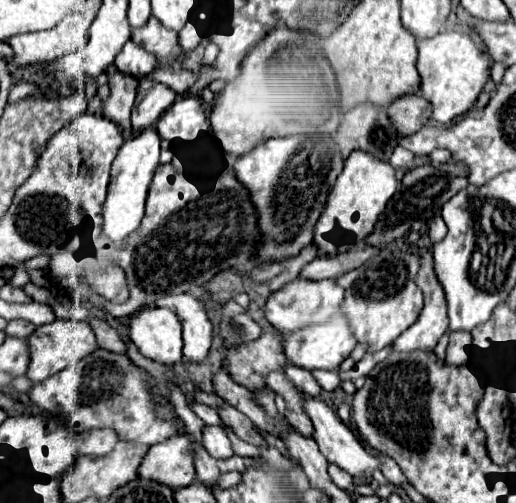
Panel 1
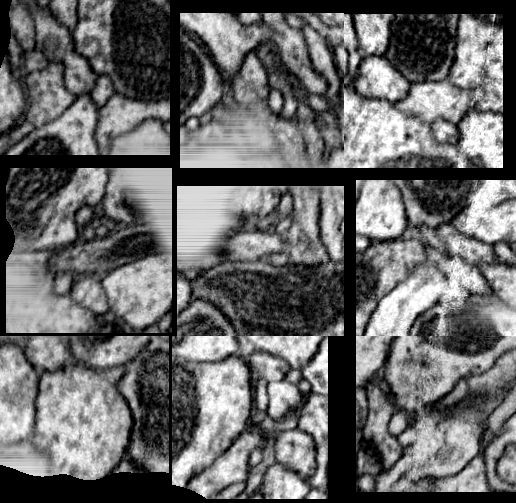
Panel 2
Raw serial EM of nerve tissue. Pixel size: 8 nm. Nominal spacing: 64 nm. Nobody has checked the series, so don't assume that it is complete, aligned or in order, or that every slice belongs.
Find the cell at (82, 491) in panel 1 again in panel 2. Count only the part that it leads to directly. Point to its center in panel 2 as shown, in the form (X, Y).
(427, 100)

